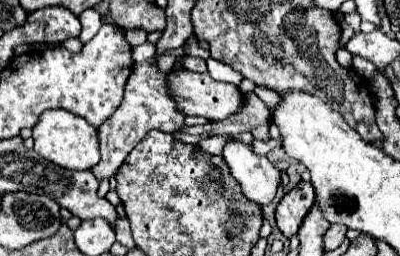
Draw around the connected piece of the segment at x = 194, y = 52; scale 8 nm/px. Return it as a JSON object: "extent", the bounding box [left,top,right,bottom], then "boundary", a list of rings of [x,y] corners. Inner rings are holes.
{"extent":[187,36,210,60],"boundary":[[[191,36],[187,40],[187,54],[191,54],[193,57],[198,57],[207,60],[210,57],[209,50],[203,49],[197,44],[197,38]]]}

